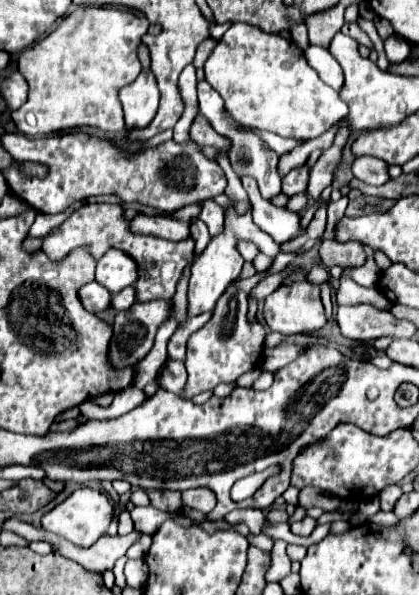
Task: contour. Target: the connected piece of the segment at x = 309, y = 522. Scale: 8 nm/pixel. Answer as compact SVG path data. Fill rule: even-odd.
M305 517L305 519L297 521L297 523L293 523L293 525L291 525L291 531L293 531L295 535L307 537L307 535L311 535L311 531L313 531L315 527L317 527L317 521L311 519L311 517Z

